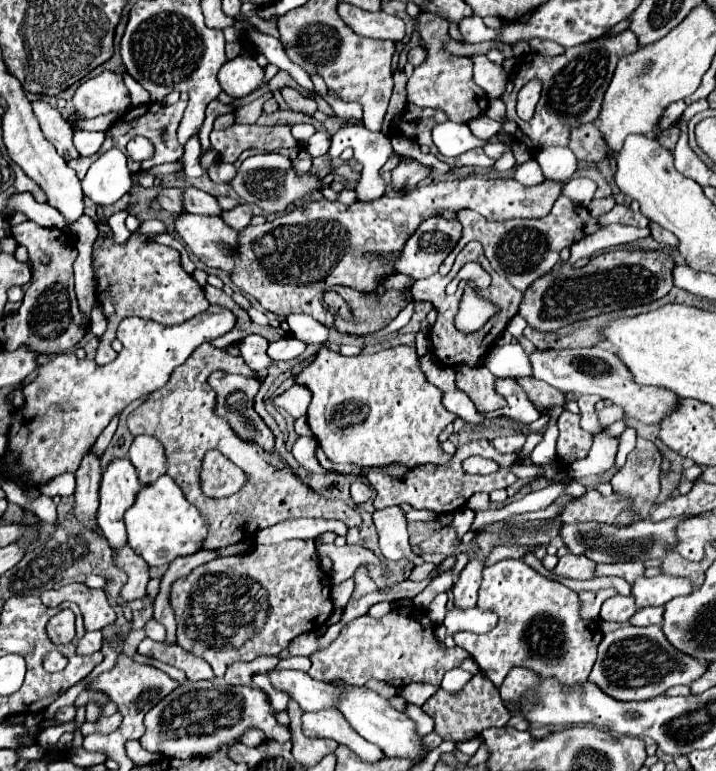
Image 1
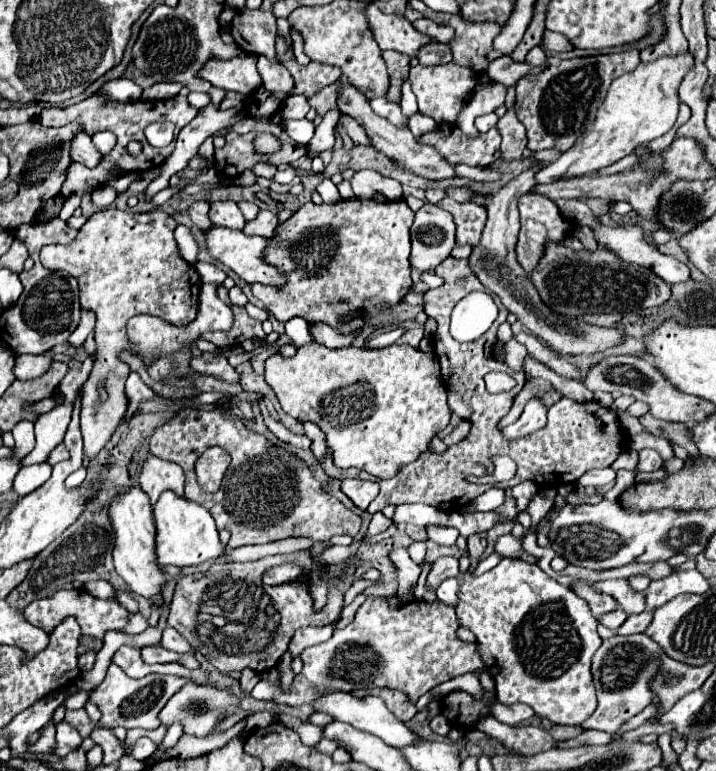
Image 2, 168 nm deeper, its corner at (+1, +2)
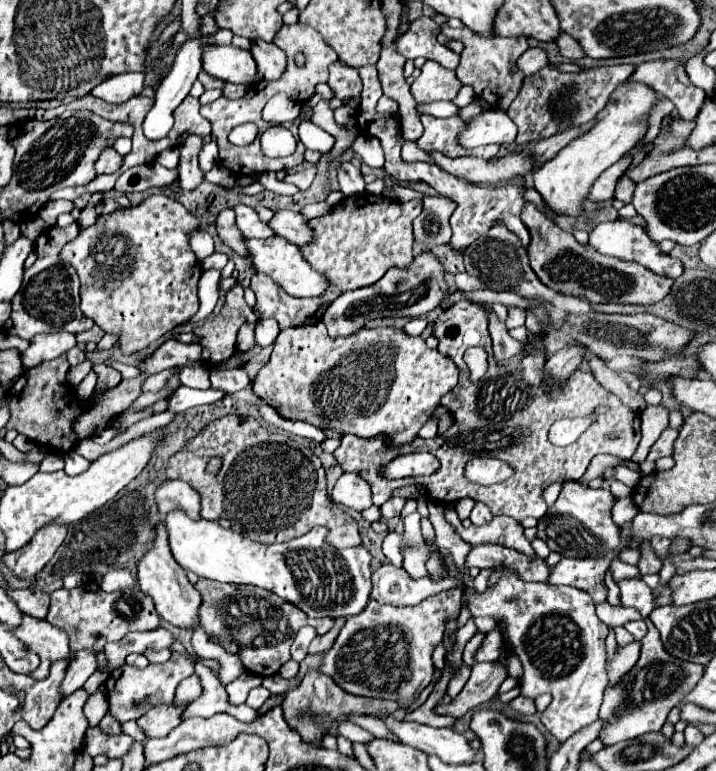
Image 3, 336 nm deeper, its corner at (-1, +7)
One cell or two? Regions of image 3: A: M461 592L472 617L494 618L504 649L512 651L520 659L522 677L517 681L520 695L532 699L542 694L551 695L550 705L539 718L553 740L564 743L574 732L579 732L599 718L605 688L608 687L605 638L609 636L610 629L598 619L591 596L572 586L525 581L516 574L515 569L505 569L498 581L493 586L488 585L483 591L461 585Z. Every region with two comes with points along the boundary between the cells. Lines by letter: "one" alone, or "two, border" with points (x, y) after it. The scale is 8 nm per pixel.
A: one

